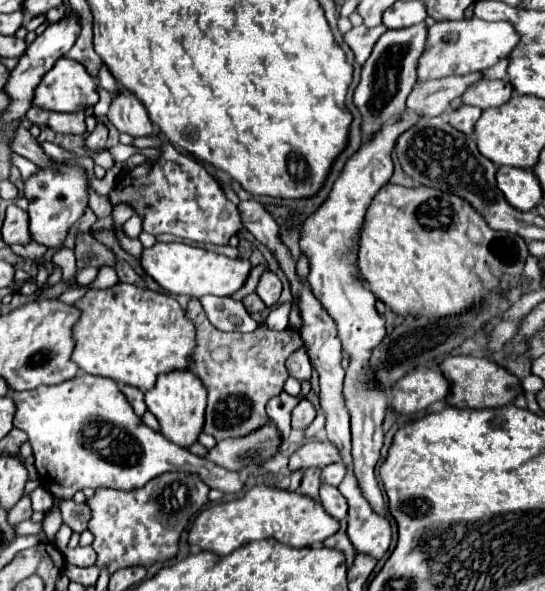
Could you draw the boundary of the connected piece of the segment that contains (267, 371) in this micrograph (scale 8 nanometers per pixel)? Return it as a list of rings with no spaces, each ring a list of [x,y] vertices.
[[[190,299],[186,317],[196,325],[196,347],[190,353],[190,371],[198,373],[208,391],[208,407],[204,431],[220,439],[242,437],[256,431],[268,421],[264,411],[268,399],[278,395],[284,387],[288,371],[284,361],[302,345],[296,331],[272,331],[260,325],[254,333],[226,333],[210,325],[198,299]]]

